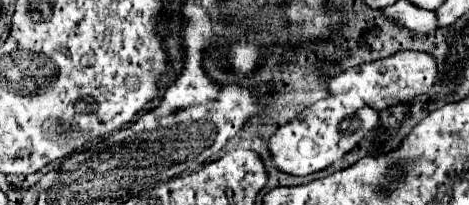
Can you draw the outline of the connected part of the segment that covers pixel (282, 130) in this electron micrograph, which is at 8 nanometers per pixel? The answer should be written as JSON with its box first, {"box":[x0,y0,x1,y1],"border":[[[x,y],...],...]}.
{"box":[269,95,379,175],"border":[[[355,95],[325,97],[303,109],[293,121],[279,127],[269,139],[269,153],[275,169],[289,175],[311,175],[351,151],[379,121],[379,113]]]}

